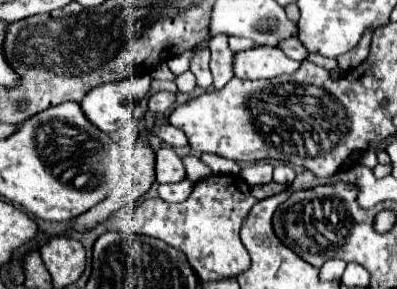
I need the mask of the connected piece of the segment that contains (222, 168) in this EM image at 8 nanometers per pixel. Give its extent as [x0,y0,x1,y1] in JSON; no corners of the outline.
[203,154,241,174]

